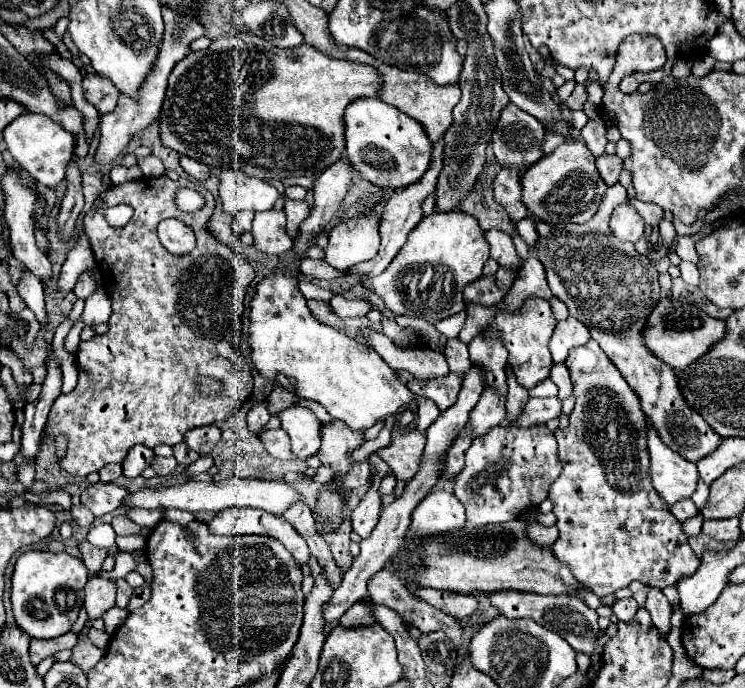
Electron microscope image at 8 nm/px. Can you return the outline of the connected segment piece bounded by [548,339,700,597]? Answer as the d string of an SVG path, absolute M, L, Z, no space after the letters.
M590 339L586 345L572 349L566 359L570 379L574 385L576 405L570 413L570 425L558 429L558 455L564 469L556 483L552 483L548 497L554 501L554 515L558 517L558 541L554 543L554 555L568 563L572 575L598 597L616 593L628 587L632 581L642 581L646 585L664 589L676 585L682 575L692 575L700 559L688 545L688 537L682 531L682 523L672 517L668 503L652 489L650 483L650 459L644 433L644 413L640 409L636 393L628 387L616 365L606 357L600 345Z

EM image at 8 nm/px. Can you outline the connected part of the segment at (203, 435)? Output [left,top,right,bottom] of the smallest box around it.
[184,424,220,453]

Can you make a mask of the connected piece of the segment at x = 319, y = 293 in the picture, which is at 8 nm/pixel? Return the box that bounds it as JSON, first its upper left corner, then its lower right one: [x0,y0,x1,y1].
[300,281,332,301]

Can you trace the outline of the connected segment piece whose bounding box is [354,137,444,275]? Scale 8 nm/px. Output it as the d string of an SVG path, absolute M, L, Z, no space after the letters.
M440 137L440 141L436 141L432 145L432 163L430 163L428 171L422 175L422 179L418 183L412 183L412 185L408 185L408 187L392 193L392 197L388 199L388 203L382 207L382 227L380 227L382 229L382 245L380 245L380 253L372 261L364 261L362 265L356 265L354 273L360 273L360 275L380 275L390 265L390 261L396 257L396 253L400 251L400 247L406 243L408 233L424 217L424 213L422 213L422 201L436 191L436 183L438 183L438 175L440 175L442 167L444 167L444 137Z

